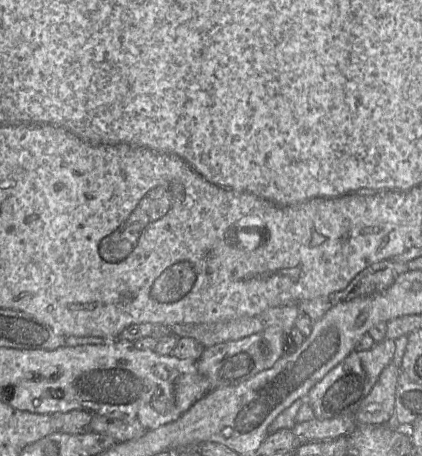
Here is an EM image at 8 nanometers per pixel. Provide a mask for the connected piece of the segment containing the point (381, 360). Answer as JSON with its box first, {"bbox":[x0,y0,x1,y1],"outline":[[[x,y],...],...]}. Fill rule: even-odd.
{"bbox":[306,339,396,419],"outline":[[[384,339],[370,350],[352,351],[344,360],[331,369],[308,393],[306,401],[316,419],[332,419],[355,415],[363,400],[372,391],[384,368],[393,360],[396,350],[394,340]]]}

